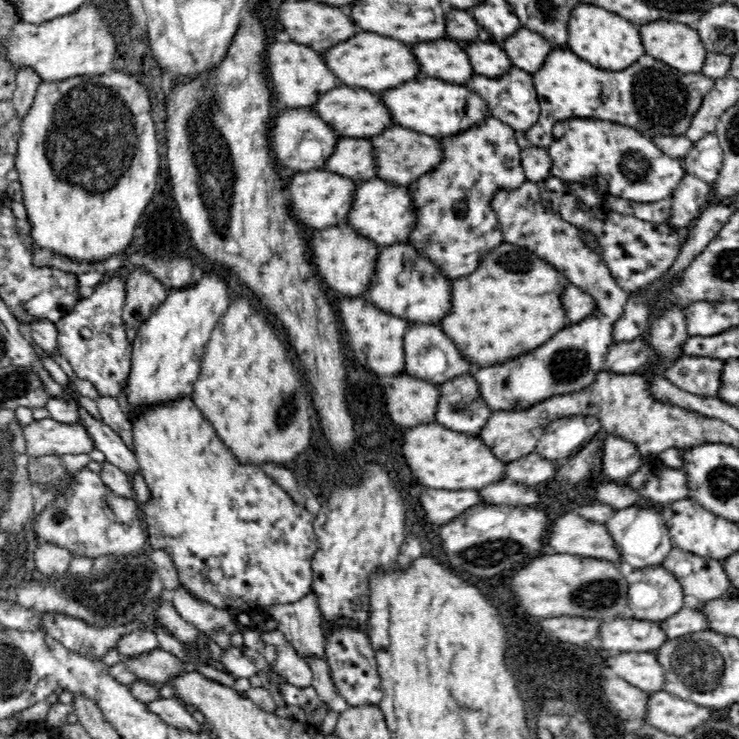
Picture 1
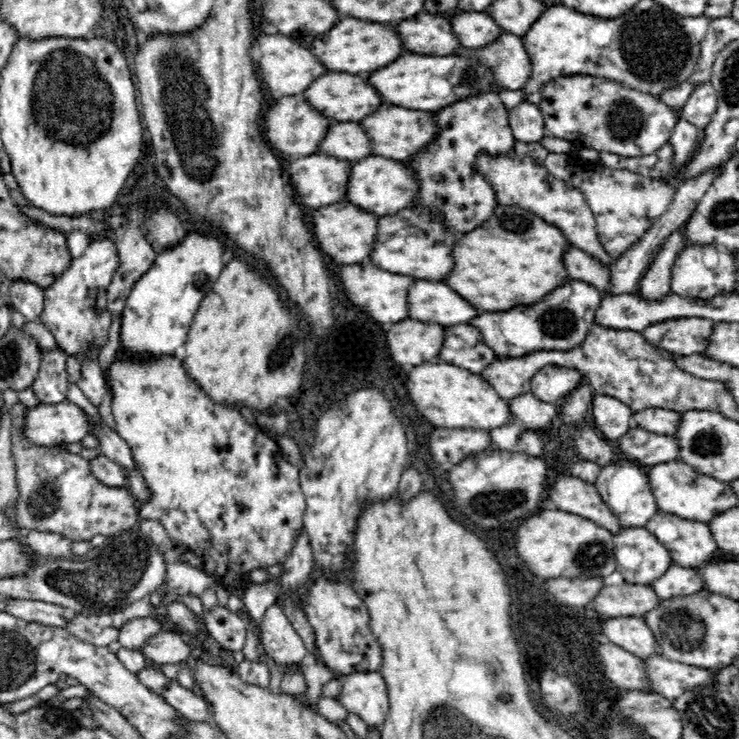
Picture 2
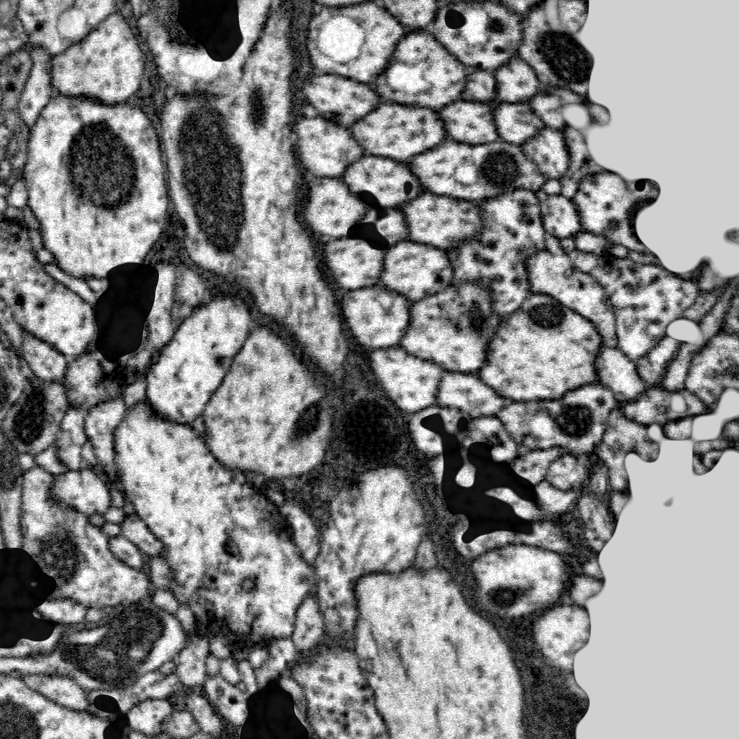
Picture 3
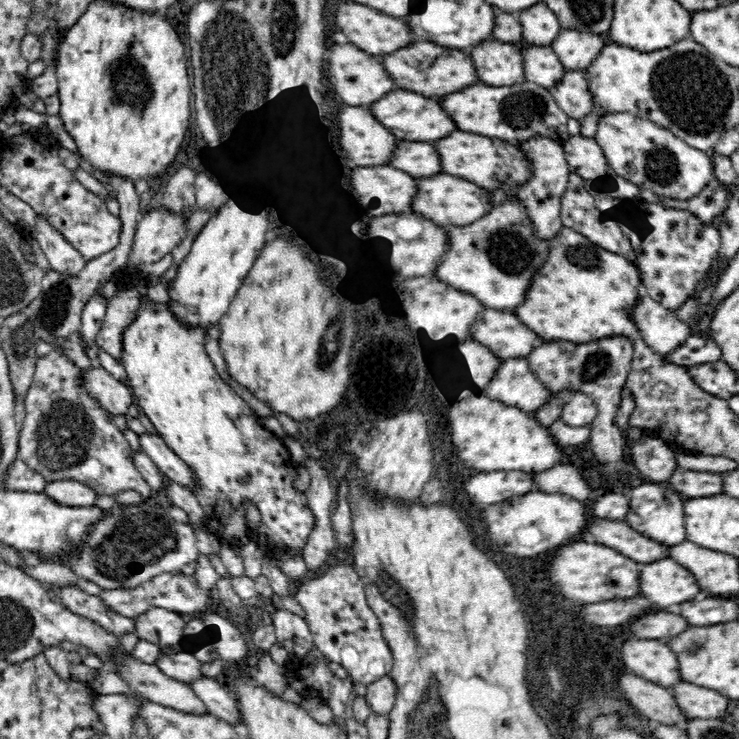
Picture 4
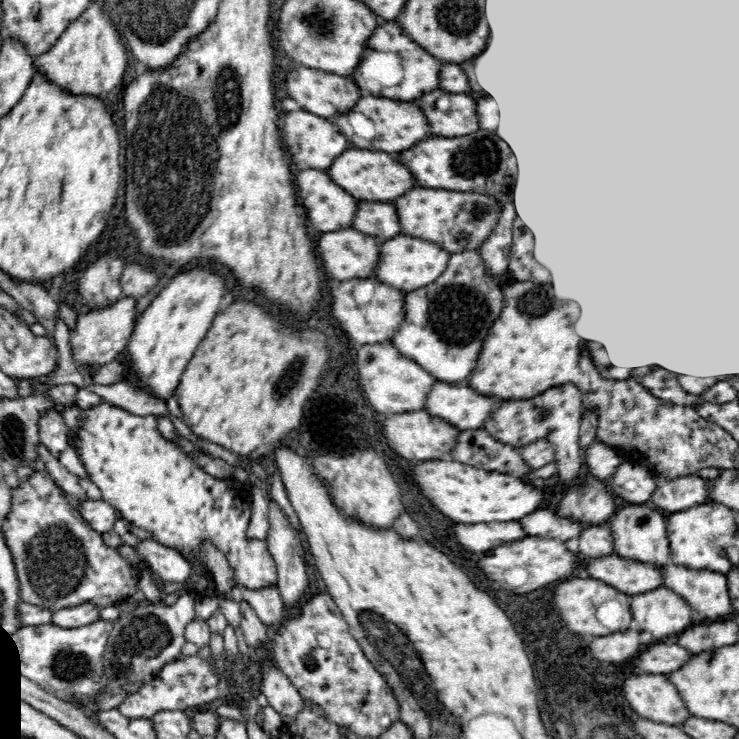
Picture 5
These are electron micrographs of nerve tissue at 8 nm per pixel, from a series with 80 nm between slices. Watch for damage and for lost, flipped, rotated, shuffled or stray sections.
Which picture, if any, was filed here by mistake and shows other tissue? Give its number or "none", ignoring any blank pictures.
none

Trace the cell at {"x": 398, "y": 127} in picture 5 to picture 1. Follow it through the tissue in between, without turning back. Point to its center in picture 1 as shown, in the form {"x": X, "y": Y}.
{"x": 371, "y": 62}

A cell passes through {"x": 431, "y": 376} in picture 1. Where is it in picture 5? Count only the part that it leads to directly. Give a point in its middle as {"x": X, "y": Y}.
{"x": 456, "y": 404}

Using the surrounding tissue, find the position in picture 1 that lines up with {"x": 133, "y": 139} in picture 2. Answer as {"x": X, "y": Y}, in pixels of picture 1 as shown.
{"x": 150, "y": 166}

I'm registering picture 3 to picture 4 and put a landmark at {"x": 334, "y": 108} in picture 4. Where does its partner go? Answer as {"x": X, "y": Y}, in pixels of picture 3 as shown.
{"x": 313, "y": 180}

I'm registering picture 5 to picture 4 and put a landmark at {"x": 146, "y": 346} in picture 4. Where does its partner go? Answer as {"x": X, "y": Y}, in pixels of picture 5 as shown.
{"x": 113, "y": 459}

